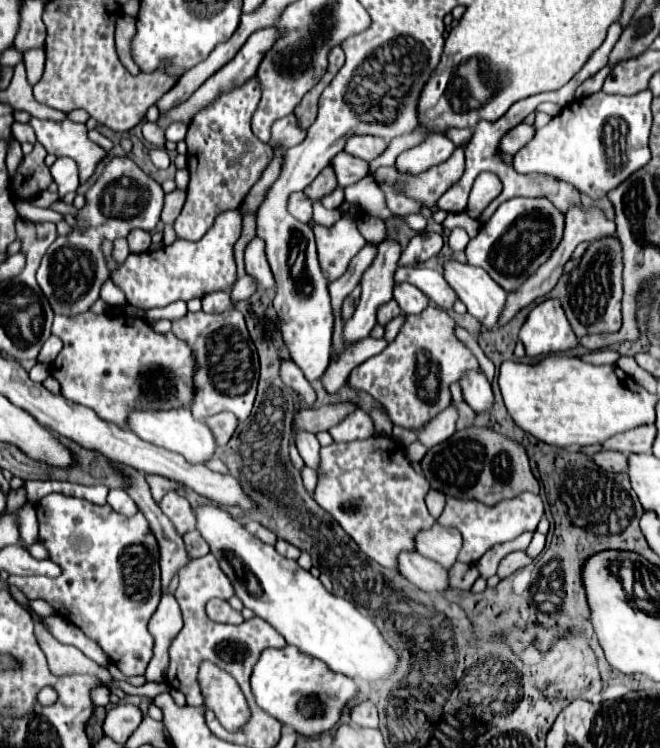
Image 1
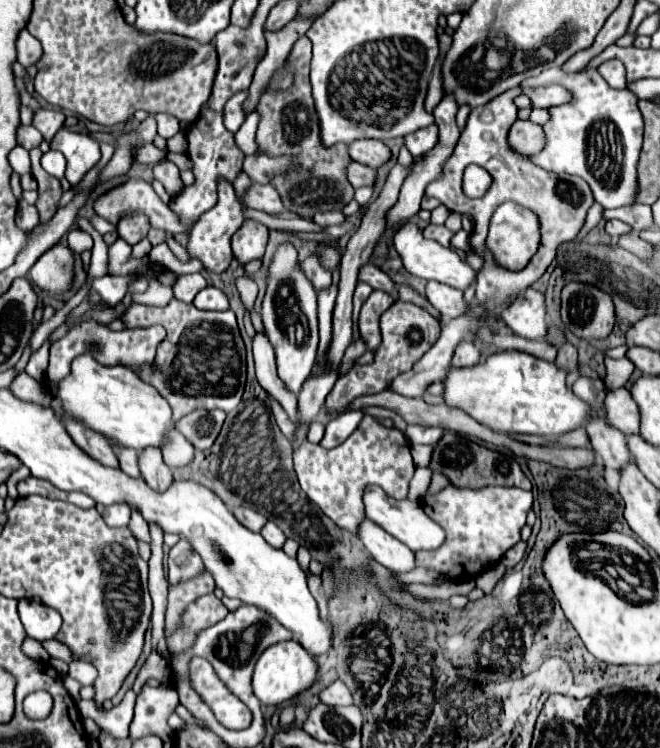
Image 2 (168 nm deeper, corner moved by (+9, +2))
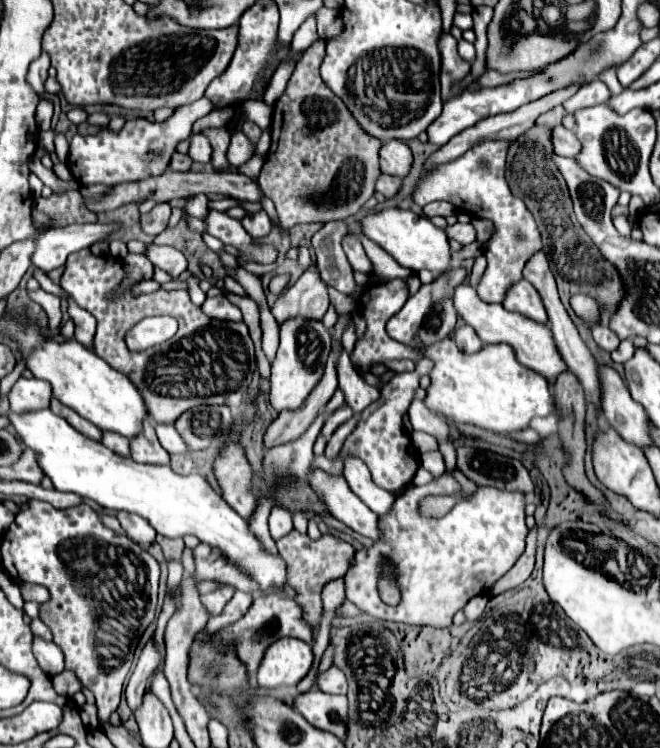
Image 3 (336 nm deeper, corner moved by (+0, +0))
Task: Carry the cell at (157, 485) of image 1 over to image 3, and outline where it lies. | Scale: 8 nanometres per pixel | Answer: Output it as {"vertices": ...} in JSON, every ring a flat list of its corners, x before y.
{"vertices":[[104,432,104,438,102,438,102,444,106,448,110,448,112,452,124,456,124,458,130,458,130,440,120,436,120,434,114,434,114,432]]}

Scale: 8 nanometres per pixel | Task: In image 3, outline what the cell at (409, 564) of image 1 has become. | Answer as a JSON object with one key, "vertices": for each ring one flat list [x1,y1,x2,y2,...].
{"vertices":[[314,470,314,474,308,476,312,488,320,496,322,502,328,504,330,514,344,522,348,528,358,532,360,536,370,538,372,542,378,542,382,538,378,516,360,502,340,476,324,474,322,470]]}

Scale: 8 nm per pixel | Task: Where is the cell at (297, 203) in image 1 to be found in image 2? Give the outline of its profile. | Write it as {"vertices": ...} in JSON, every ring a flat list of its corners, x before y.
{"vertices":[[251,184,245,190,241,202,247,208,263,210,267,214,283,214,285,212,285,208,281,208,281,198,271,184]]}

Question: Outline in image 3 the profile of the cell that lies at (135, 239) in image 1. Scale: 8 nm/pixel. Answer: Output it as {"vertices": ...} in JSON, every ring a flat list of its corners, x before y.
{"vertices":[[156,204,148,214,140,216,142,232,148,236,158,236,162,230,166,230,170,218,170,204]]}

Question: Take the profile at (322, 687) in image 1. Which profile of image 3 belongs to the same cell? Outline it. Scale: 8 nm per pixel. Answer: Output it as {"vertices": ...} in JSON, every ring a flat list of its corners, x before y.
{"vertices":[[282,638,274,642,258,668,258,684,262,688,280,688,298,684,314,666,314,652,312,646,296,640,296,638]]}

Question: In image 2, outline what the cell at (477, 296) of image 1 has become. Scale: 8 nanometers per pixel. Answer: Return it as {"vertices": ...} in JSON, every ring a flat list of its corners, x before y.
{"vertices":[[403,222,397,226,393,234,393,248,401,256,405,270,413,276,419,276,423,280,435,280,459,290,467,290,475,282,475,270,467,262,463,262,455,250,445,248,435,240,427,240,423,236,423,230,415,222]]}

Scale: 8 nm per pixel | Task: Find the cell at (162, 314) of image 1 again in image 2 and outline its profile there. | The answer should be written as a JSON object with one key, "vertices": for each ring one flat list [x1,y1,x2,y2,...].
{"vertices":[[149,282,147,292,143,294,135,294,133,300,137,300,139,304,149,304,149,306,161,306,167,304,173,298,173,292,169,286,159,284,159,282]]}

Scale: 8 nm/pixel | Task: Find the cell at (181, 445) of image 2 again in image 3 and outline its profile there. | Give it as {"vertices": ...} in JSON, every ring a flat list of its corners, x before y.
{"vertices":[[156,424,156,434,160,438,160,444,170,452,170,454,186,454,188,446,186,442,182,442,182,436,178,434,178,430,170,424]]}

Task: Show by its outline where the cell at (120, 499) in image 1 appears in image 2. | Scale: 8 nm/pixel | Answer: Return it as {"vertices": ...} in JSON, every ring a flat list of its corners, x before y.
{"vertices":[[111,504,111,506,97,506,99,514,109,526,127,526,131,518,131,508,127,504]]}

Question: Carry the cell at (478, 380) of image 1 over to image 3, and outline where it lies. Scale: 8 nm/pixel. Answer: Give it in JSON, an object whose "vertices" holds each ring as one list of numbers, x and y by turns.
{"vertices":[[460,326,454,332,454,342,456,346,466,352,466,354,476,354,478,350,482,350,482,340,478,338,478,334,470,328,470,326]]}

